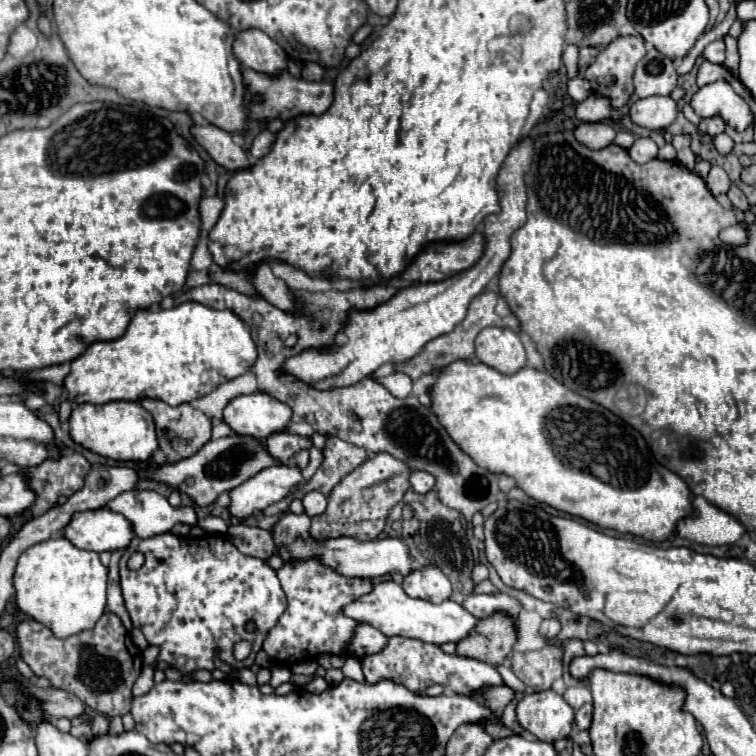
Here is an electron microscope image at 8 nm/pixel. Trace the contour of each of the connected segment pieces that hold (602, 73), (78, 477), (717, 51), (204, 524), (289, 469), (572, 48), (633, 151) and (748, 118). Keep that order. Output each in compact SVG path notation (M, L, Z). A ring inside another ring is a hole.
M619 36L615 40L611 40L595 58L595 62L585 70L585 78L589 80L591 84L591 90L595 94L601 94L605 98L611 100L611 106L613 108L621 108L623 104L627 104L629 96L633 94L633 70L635 70L635 64L645 56L645 44L643 44L643 38L641 36ZM615 76L617 82L615 84L609 84L607 80Z
M69 448L63 450L59 460L45 460L43 464L29 468L27 474L31 488L37 494L37 502L25 512L25 516L41 516L57 502L57 498L79 492L89 468L91 464L85 460L85 456Z
M715 40L711 42L705 50L703 50L703 60L713 62L713 64L723 64L725 62L725 44L723 40Z
M208 516L205 519L199 520L198 525L210 534L226 534L228 525L226 522L215 516Z
M277 464L263 468L253 478L231 490L229 512L235 518L243 520L251 516L255 510L261 512L269 504L279 502L291 492L291 488L295 488L301 482L301 468L295 464Z
M568 45L562 55L562 60L565 62L567 74L573 78L579 74L577 70L577 47L575 45Z
M637 138L635 144L629 148L629 154L635 162L645 164L657 156L657 144L651 138Z
M723 80L699 88L691 98L691 108L701 118L719 114L735 130L745 130L749 124L755 124L755 116L751 114L747 102Z

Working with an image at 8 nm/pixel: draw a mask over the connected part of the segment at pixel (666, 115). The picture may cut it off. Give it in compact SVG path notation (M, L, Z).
M651 96L633 102L629 108L629 118L641 128L663 130L675 120L677 112L677 102L671 96Z

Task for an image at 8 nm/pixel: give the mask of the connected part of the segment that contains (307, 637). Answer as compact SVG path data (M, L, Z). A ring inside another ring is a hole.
M319 558L285 562L281 570L277 570L281 580L281 588L287 596L287 610L279 618L277 626L267 634L263 642L263 650L267 656L281 666L295 666L303 660L315 660L321 654L347 654L347 644L355 634L355 628L361 624L343 614L343 608L355 602L359 596L371 592L373 582L367 578L347 578L319 562Z

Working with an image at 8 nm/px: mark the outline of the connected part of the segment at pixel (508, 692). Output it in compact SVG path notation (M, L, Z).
M497 686L497 688L485 688L481 692L485 698L485 704L493 710L493 714L503 714L503 708L517 696L509 686Z

